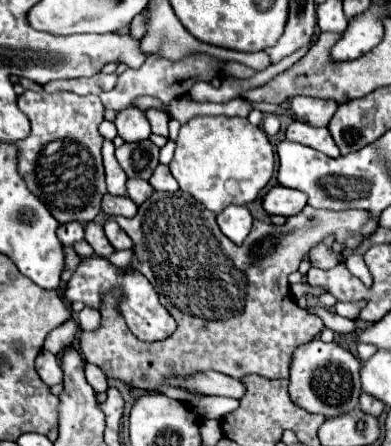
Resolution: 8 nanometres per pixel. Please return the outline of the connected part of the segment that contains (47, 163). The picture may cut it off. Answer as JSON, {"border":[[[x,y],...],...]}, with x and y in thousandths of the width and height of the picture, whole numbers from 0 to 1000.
{"border":[[[61,202],[46,215],[46,238],[61,242],[61,256],[82,274],[82,296],[72,309],[41,318],[46,336],[46,386],[61,399],[72,426],[128,471],[128,480],[153,498],[205,498],[225,502],[256,480],[256,453],[271,435],[266,372],[261,372],[261,300],[251,296],[256,274],[266,269],[266,238],[251,215],[199,215],[189,206],[82,206]]]}

